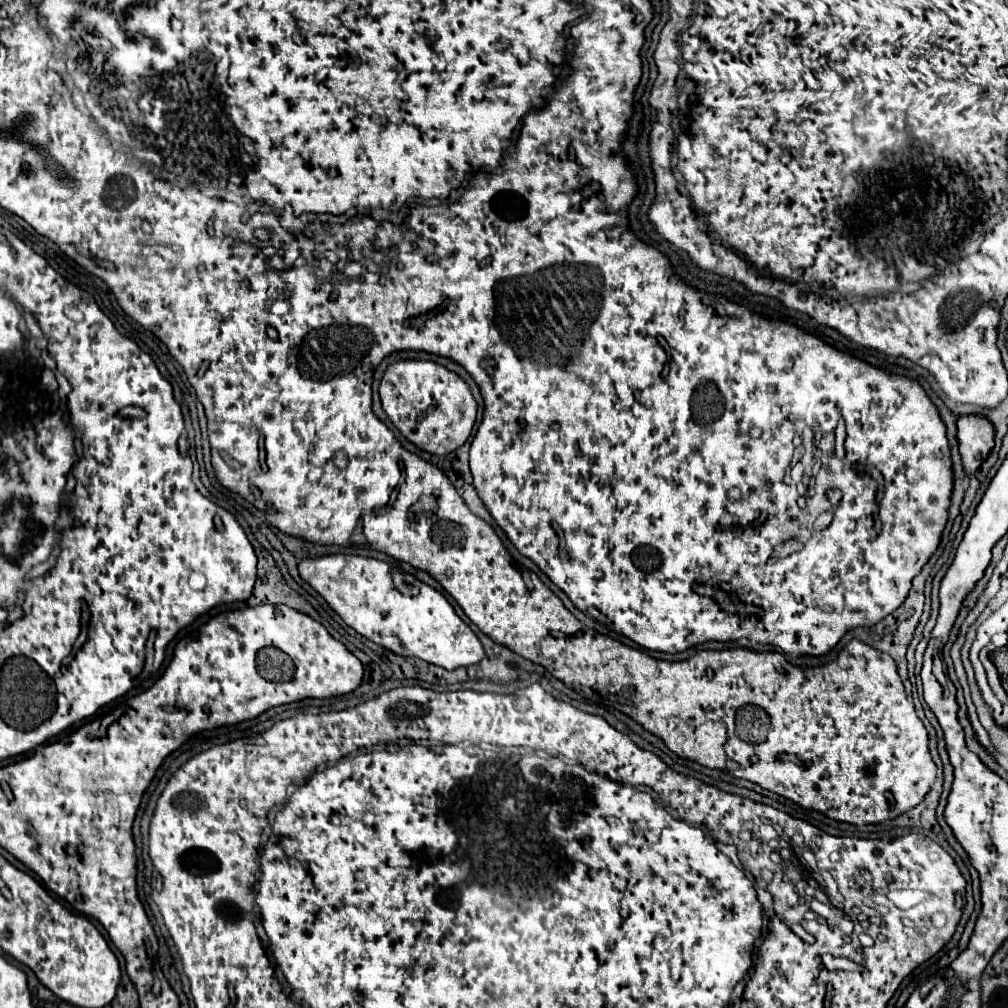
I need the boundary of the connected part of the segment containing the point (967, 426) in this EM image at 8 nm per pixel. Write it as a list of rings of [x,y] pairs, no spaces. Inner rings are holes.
[[[968,414],[958,418],[958,442],[966,472],[974,472],[994,446],[994,426],[988,418]]]

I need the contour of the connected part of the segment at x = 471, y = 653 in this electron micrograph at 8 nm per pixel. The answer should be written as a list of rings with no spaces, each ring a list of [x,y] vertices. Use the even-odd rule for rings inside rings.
[[[330,554],[300,560],[298,570],[350,628],[398,656],[416,656],[446,670],[472,666],[484,658],[482,642],[440,592],[418,580],[416,588],[400,592],[394,586],[390,564],[382,560]]]

